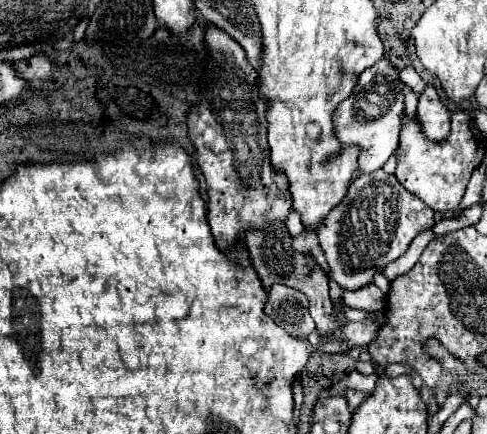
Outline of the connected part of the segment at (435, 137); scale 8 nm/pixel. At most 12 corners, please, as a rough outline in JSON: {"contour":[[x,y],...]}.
{"contour":[[427,85],[419,97],[417,119],[423,135],[443,143],[451,111]]}

